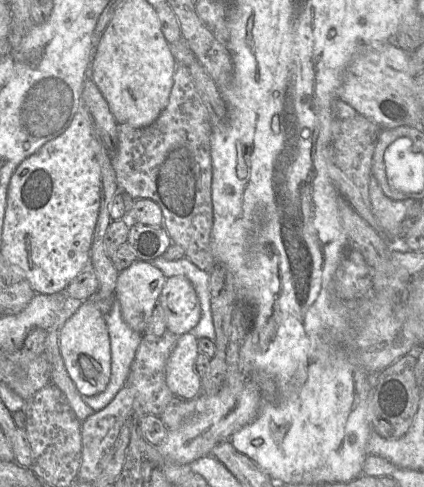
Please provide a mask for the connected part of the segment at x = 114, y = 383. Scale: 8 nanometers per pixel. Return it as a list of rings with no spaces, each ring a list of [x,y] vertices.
[[[116,298],[105,316],[111,345],[111,377],[106,389],[95,396],[83,397],[94,411],[105,408],[124,386],[143,334],[133,330],[124,320],[121,304]]]

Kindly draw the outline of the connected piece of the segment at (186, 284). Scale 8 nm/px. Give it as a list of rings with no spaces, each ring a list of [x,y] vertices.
[[[171,276],[166,278],[158,299],[166,317],[167,331],[182,335],[198,324],[201,308],[197,293],[185,276]]]

